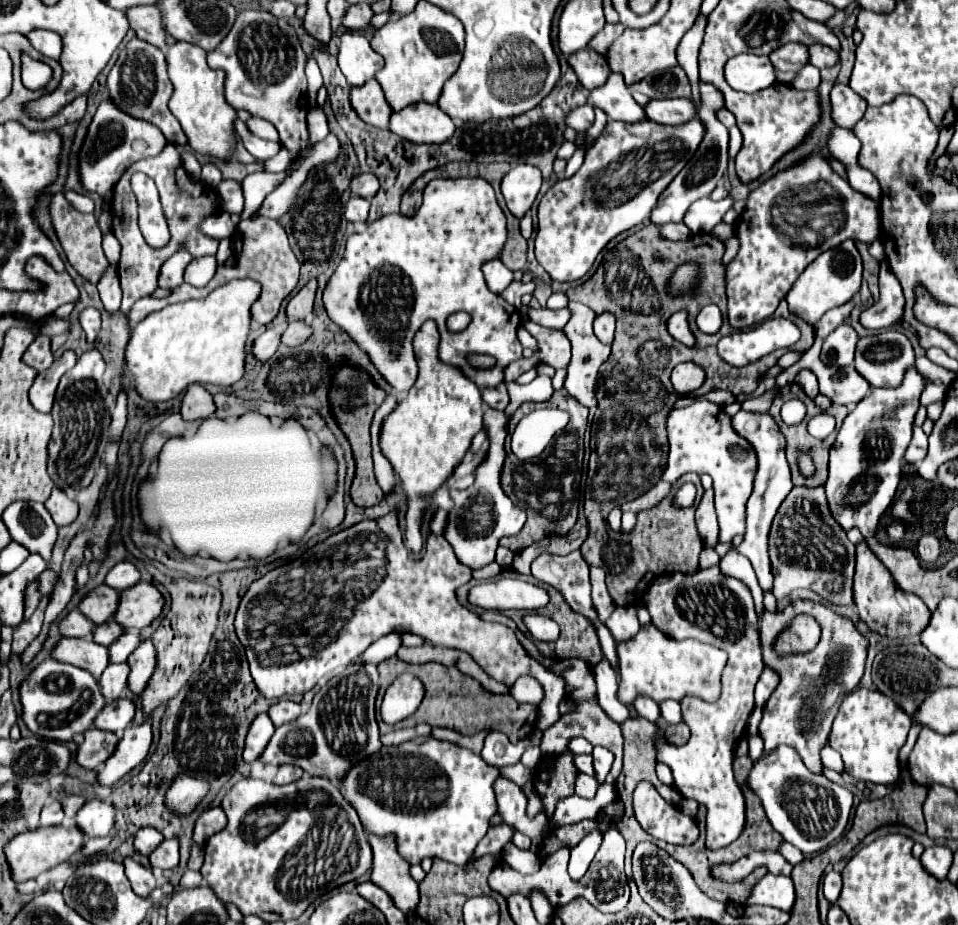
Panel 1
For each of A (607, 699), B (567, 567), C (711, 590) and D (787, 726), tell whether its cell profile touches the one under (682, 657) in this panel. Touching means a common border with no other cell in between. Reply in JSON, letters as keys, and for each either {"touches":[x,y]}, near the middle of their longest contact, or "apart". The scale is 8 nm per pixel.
{"A":{"touches":[617,691]},"B":{"touches":[618,657]},"C":{"touches":[702,642]},"D":"apart"}

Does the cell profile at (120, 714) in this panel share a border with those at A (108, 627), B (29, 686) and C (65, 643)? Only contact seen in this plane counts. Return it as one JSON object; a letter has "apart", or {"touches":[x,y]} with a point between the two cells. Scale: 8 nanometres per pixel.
{"A":"apart","B":{"touches":[97,714]},"C":"apart"}

